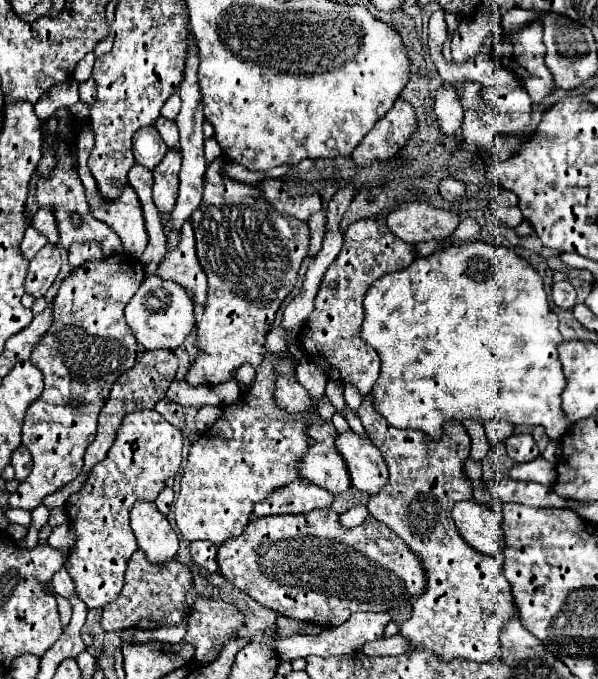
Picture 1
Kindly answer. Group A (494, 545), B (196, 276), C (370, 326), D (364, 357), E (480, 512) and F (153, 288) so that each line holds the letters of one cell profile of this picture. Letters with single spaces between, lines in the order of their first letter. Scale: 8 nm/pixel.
A E
B
C
D
F

